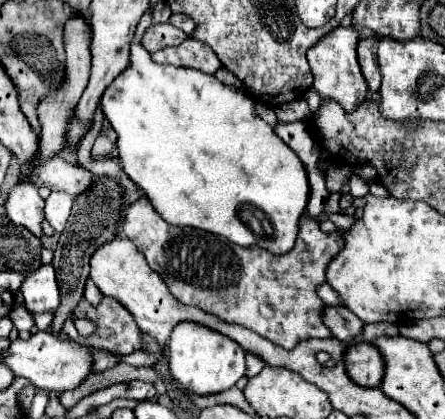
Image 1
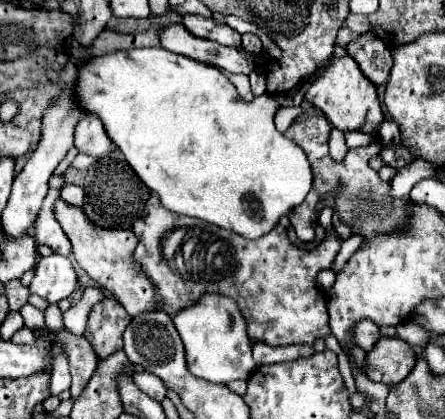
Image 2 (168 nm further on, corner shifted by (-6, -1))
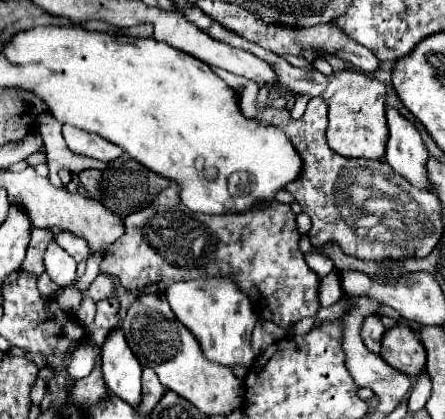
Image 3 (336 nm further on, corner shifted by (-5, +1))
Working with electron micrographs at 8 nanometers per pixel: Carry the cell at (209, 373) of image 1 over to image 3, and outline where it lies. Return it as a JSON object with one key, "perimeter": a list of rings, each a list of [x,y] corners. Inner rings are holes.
{"perimeter":[[[191,280],[173,284],[167,292],[167,302],[175,312],[177,320],[195,336],[203,356],[209,362],[221,366],[251,366],[255,360],[251,348],[251,334],[257,324],[257,316],[251,308],[251,302],[243,292],[239,292],[231,280]]]}

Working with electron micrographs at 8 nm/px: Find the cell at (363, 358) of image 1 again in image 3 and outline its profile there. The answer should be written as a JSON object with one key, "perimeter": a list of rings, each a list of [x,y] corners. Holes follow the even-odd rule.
{"perimeter":[[[393,326],[385,332],[381,342],[381,358],[395,370],[415,378],[425,366],[423,344],[409,326]]]}

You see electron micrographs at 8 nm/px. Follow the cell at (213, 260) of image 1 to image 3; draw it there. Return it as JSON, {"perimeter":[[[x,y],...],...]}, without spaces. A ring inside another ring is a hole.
{"perimeter":[[[175,184],[159,192],[159,196],[145,210],[129,214],[125,218],[125,234],[115,244],[111,244],[111,252],[107,252],[99,270],[119,280],[119,284],[135,298],[141,298],[145,294],[165,294],[165,290],[175,282],[217,276],[231,278],[239,286],[239,290],[249,296],[255,312],[279,328],[289,328],[303,318],[313,318],[321,308],[319,278],[305,264],[305,256],[299,250],[299,232],[291,206],[271,202],[265,210],[247,214],[197,214],[183,208],[183,204],[179,202],[179,188],[175,188]]]}

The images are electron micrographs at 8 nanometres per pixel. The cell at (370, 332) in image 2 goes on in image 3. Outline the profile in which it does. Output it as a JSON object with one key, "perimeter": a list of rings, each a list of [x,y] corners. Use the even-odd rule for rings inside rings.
{"perimeter":[[[369,316],[369,318],[363,322],[363,328],[361,328],[363,344],[365,344],[371,352],[379,352],[383,332],[385,332],[385,328],[383,328],[379,316]]]}

